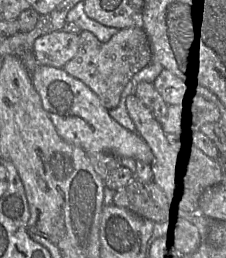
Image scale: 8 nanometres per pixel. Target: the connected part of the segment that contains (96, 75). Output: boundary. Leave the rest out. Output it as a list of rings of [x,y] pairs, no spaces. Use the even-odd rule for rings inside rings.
[[[129,27],[118,30],[103,43],[86,30],[80,30],[78,36],[78,51],[63,69],[86,84],[107,110],[112,109],[119,103],[121,92],[132,77],[152,62],[147,35],[141,27]]]

